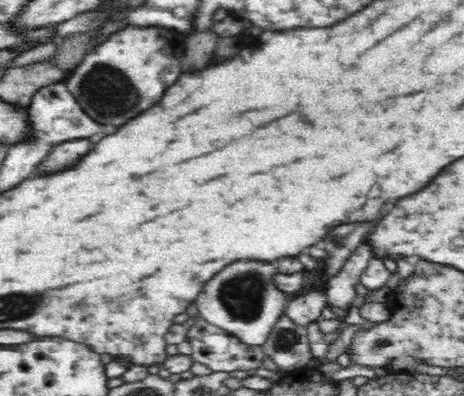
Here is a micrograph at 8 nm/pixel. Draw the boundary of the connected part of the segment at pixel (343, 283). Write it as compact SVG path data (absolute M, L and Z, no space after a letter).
M360 247L358 249L358 257L356 253L352 253L356 259L356 263L346 263L346 273L344 277L338 277L336 273L336 279L330 279L324 285L324 294L327 297L328 303L336 309L350 309L352 305L358 304L358 297L356 297L356 285L360 285L360 279L362 273L364 273L366 267L368 267L368 261L372 259L370 251L366 251L366 247Z

